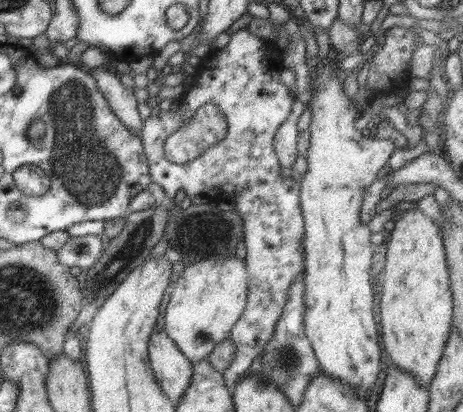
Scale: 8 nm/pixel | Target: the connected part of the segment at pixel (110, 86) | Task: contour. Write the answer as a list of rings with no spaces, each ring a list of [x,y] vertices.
[[[103,67],[91,68],[91,77],[97,81],[97,88],[107,99],[109,106],[121,122],[140,135],[142,122],[135,99],[135,86],[125,87],[119,74],[111,74]]]

